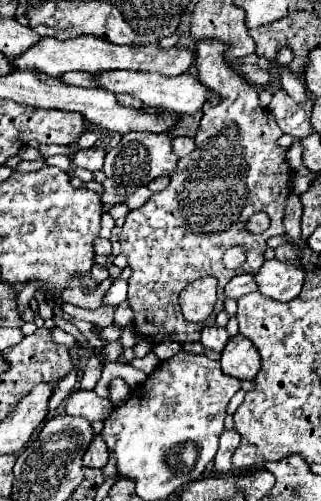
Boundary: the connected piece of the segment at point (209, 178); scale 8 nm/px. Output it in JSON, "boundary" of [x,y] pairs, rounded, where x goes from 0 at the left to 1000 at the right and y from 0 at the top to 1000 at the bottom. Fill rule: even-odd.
{"boundary":[[[632,78],[632,86],[607,86],[607,90],[614,90],[614,142],[620,142],[620,158],[626,158],[651,178],[664,178],[670,186],[682,186],[682,190],[695,194],[695,202],[688,202],[682,210],[645,210],[645,214],[632,214],[632,238],[626,238],[626,250],[620,250],[620,261],[614,261],[614,273],[607,273],[607,301],[601,301],[595,309],[576,309],[576,313],[558,317],[551,337],[539,341],[533,365],[520,369],[520,377],[508,377],[508,381],[495,381],[495,385],[477,385],[477,393],[470,393],[445,413],[408,421],[408,425],[389,433],[389,449],[383,449],[377,465],[371,465],[377,505],[396,513],[402,533],[414,537],[414,549],[402,553],[402,593],[396,593],[396,601],[402,601],[408,617],[421,621],[421,657],[427,657],[439,669],[452,669],[470,685],[502,685],[502,681],[551,681],[551,685],[620,681],[626,649],[620,649],[620,645],[583,645],[583,637],[570,633],[564,613],[558,613],[558,585],[564,585],[589,565],[601,565],[607,557],[639,553],[639,549],[670,549],[670,553],[682,557],[682,577],[676,577],[676,593],[682,593],[682,597],[676,597],[670,621],[664,621],[664,625],[651,629],[651,637],[645,637],[645,649],[651,649],[651,645],[670,645],[670,629],[695,617],[695,601],[701,601],[695,573],[713,565],[713,557],[726,557],[732,549],[751,545],[751,537],[738,537],[738,541],[707,541],[707,537],[695,533],[695,521],[688,521],[688,517],[695,517],[695,505],[701,505],[707,497],[732,493],[732,489],[763,493],[769,513],[788,513],[788,541],[801,541],[801,537],[819,529],[819,521],[826,521],[819,505],[826,505],[826,497],[832,497],[832,477],[850,473],[850,469],[882,469],[882,465],[888,465],[888,453],[882,453],[882,417],[888,417],[888,397],[894,397],[894,389],[900,389],[907,337],[900,337],[900,325],[894,325],[894,301],[875,297],[875,293],[863,289],[863,277],[882,269],[882,261],[875,261],[869,250],[857,246],[857,234],[850,234],[832,218],[819,218],[819,214],[807,210],[801,174],[788,174],[782,166],[769,166],[769,158],[757,158],[757,150],[745,150],[745,142],[732,142],[726,130],[707,126],[707,118],[695,118],[695,110],[701,110],[701,102],[707,102],[707,94],[695,94],[695,86],[657,86],[651,78]],[[801,421],[838,425],[844,449],[838,449],[832,461],[819,461],[819,465],[807,465],[807,469],[788,469],[788,465],[763,461],[763,445],[769,445],[769,437],[776,437],[788,425],[801,425]]]}

